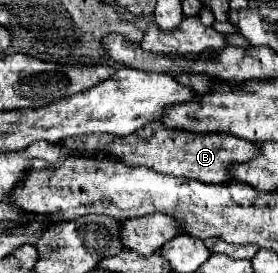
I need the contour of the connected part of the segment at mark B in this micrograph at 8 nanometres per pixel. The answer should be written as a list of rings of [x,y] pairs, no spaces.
[[[152,122],[142,130],[136,130],[128,136],[110,136],[110,134],[90,134],[82,138],[66,138],[60,146],[70,146],[70,150],[110,150],[110,154],[118,154],[118,162],[126,166],[146,166],[158,170],[162,174],[184,176],[190,180],[198,180],[204,184],[226,186],[232,176],[228,172],[232,162],[252,160],[258,150],[252,142],[242,138],[234,138],[230,134],[190,134],[182,130],[172,130],[162,126],[162,122]]]

